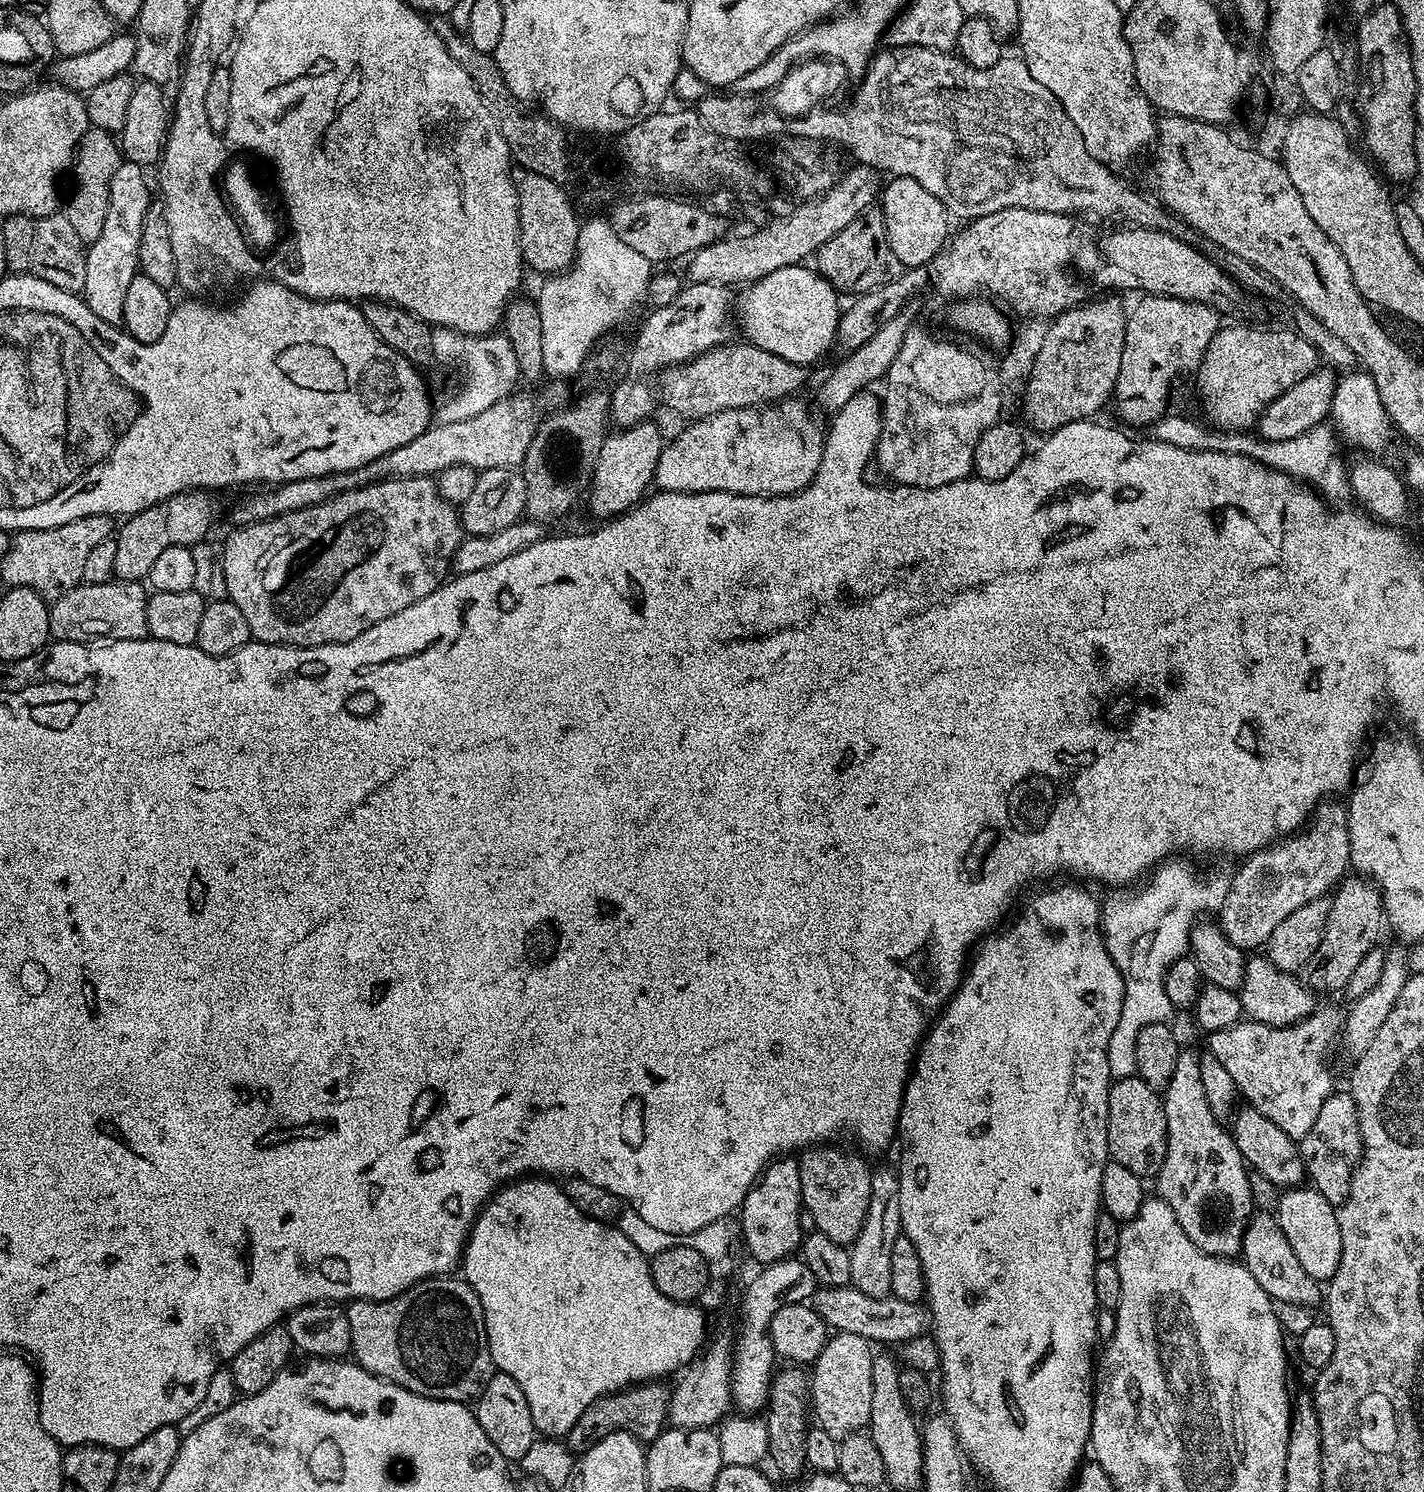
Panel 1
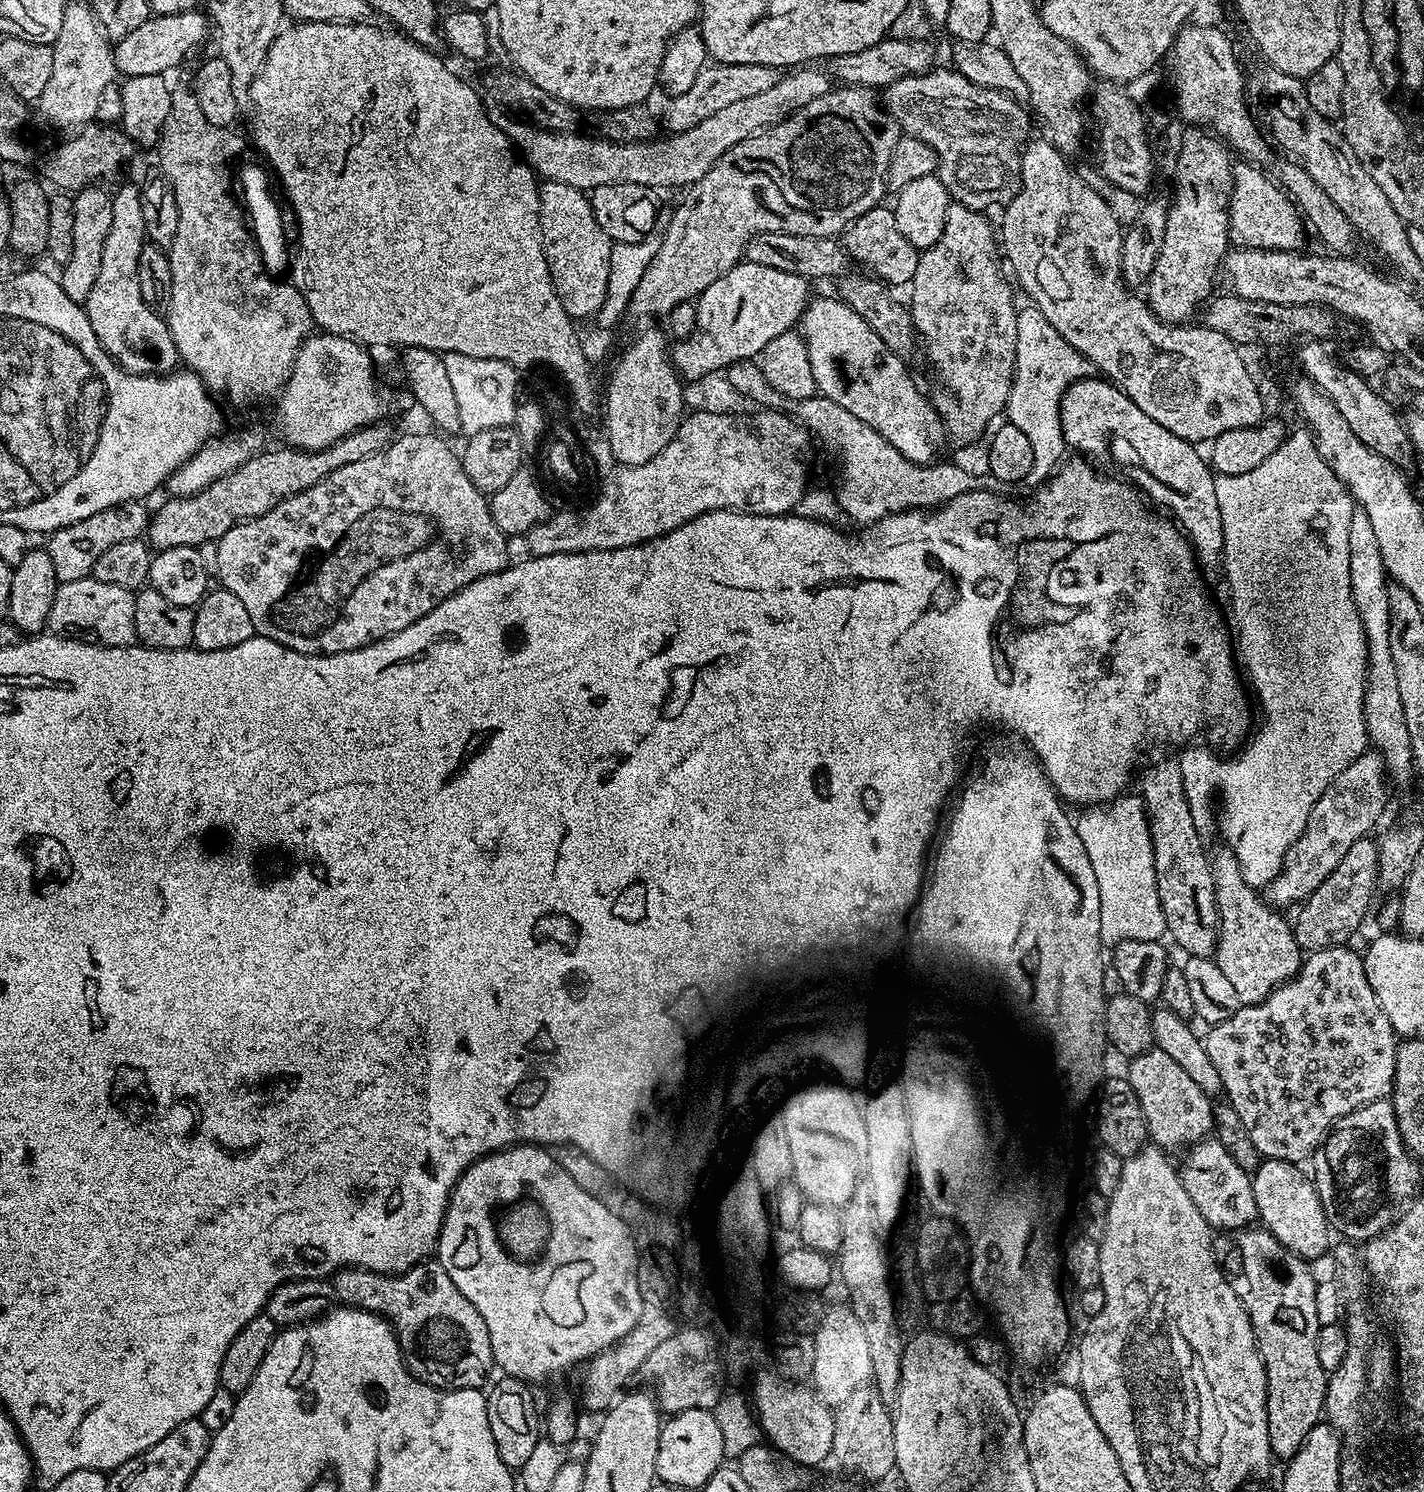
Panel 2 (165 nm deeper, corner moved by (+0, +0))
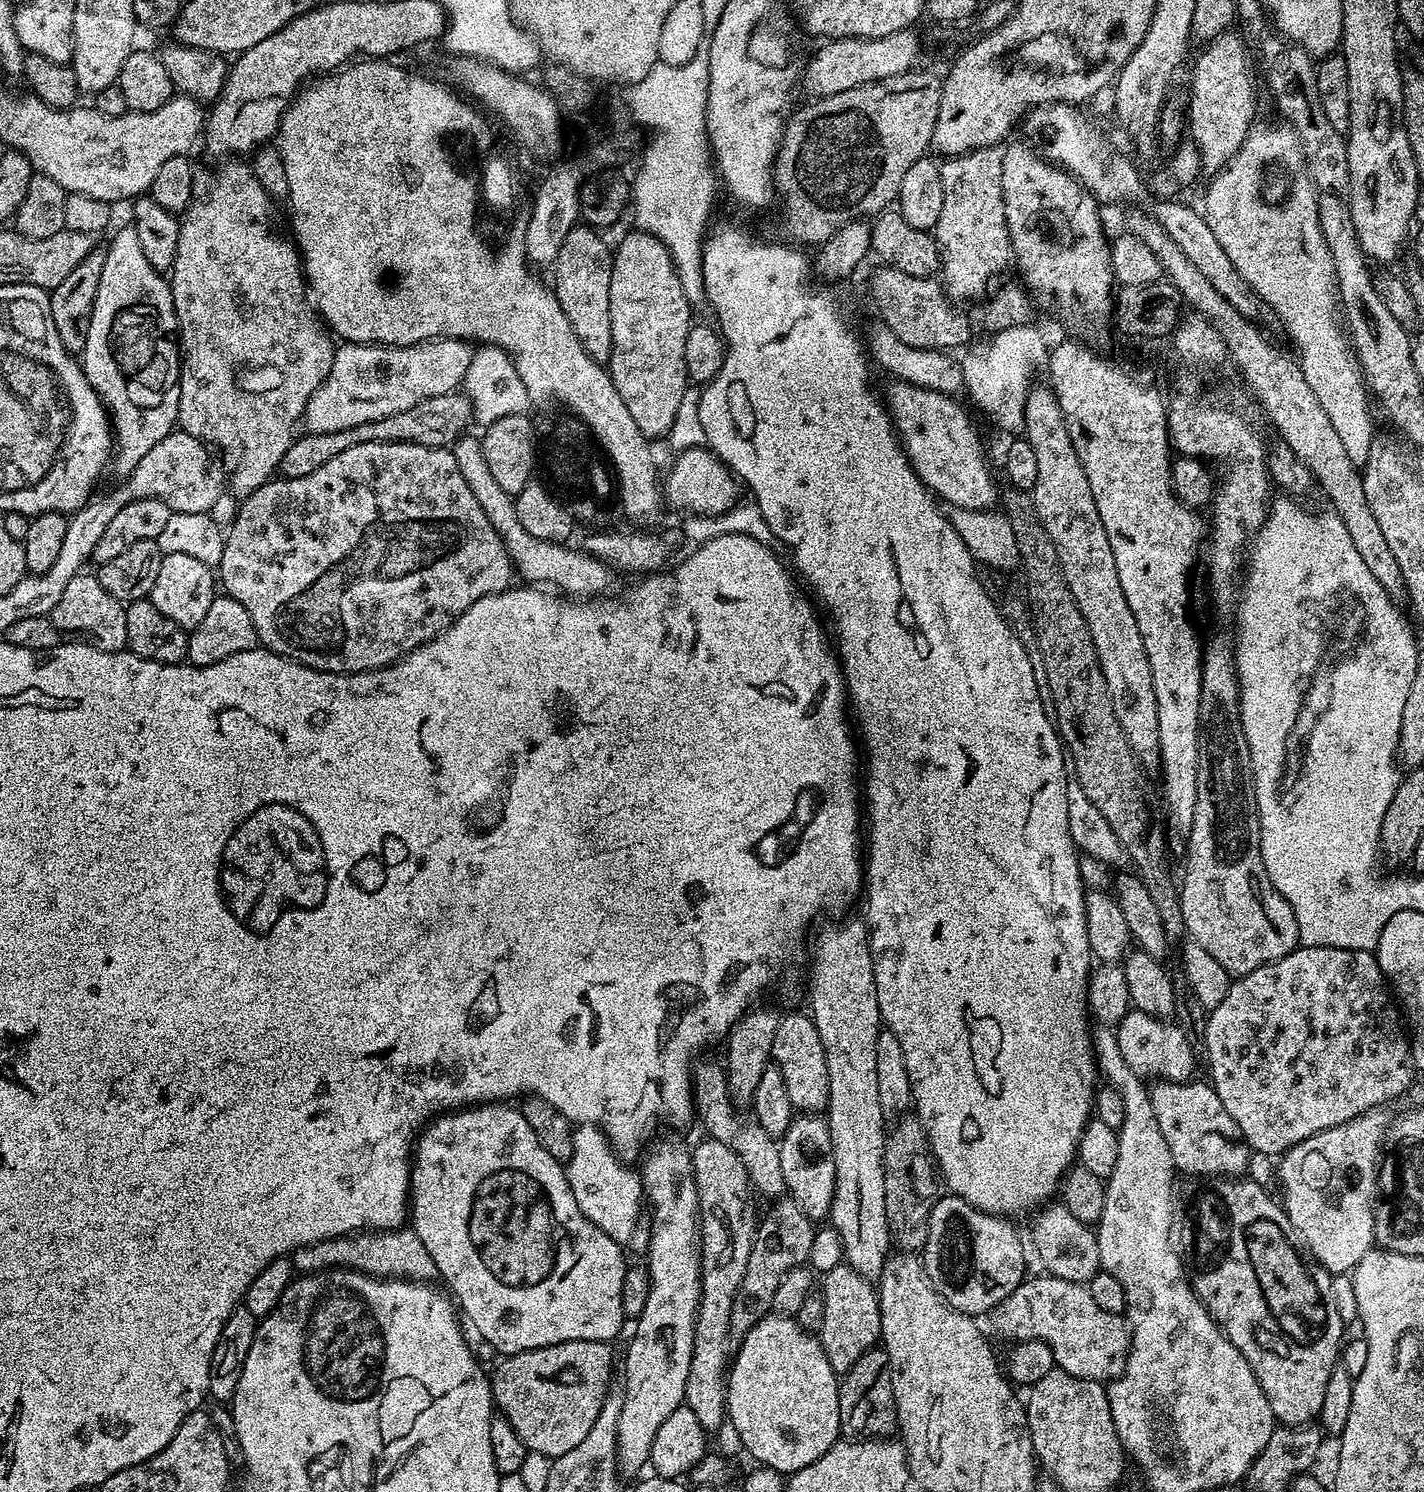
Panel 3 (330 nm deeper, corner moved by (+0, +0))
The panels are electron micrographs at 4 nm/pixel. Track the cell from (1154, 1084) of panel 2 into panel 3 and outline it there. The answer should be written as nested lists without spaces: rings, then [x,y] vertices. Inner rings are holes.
[[[1129,1010],[1126,1018],[1115,1025],[1118,1038],[1118,1050],[1122,1050],[1122,1058],[1130,1065],[1130,1070],[1148,1082],[1169,1080],[1170,1082],[1187,1082],[1193,1079],[1198,1059],[1191,1052],[1187,1034],[1179,1023],[1168,1018],[1151,1016],[1145,1012]]]

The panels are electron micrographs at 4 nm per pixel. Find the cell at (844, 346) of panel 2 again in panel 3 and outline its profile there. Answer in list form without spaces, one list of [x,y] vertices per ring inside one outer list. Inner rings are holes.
[[[899,379],[892,382],[886,395],[892,426],[900,437],[912,469],[929,492],[941,501],[946,500],[953,509],[991,509],[998,500],[998,485],[988,469],[984,444],[971,418],[954,401],[951,395],[920,388]]]

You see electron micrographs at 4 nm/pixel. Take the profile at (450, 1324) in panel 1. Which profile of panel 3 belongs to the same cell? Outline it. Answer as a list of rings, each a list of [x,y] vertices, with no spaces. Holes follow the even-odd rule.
[[[411,1226],[391,1228],[389,1232],[365,1230],[350,1236],[335,1236],[322,1242],[302,1246],[291,1257],[293,1269],[297,1273],[327,1272],[330,1268],[349,1268],[352,1272],[365,1272],[368,1276],[381,1278],[403,1278],[417,1282],[432,1282],[438,1273],[434,1258],[418,1238],[416,1229]]]

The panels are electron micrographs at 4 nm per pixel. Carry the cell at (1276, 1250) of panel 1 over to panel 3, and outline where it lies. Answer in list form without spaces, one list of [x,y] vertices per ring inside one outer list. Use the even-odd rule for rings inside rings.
[[[1199,1078],[1187,1082],[1157,1080],[1150,1088],[1150,1102],[1154,1102],[1154,1118],[1158,1118],[1158,1130],[1162,1130],[1162,1138],[1170,1146],[1170,1158],[1174,1158],[1177,1173],[1211,1178],[1236,1178],[1247,1173],[1250,1149],[1242,1130],[1238,1130],[1238,1122],[1226,1114],[1226,1106],[1222,1106],[1222,1098],[1218,1098],[1211,1083],[1203,1084]]]

